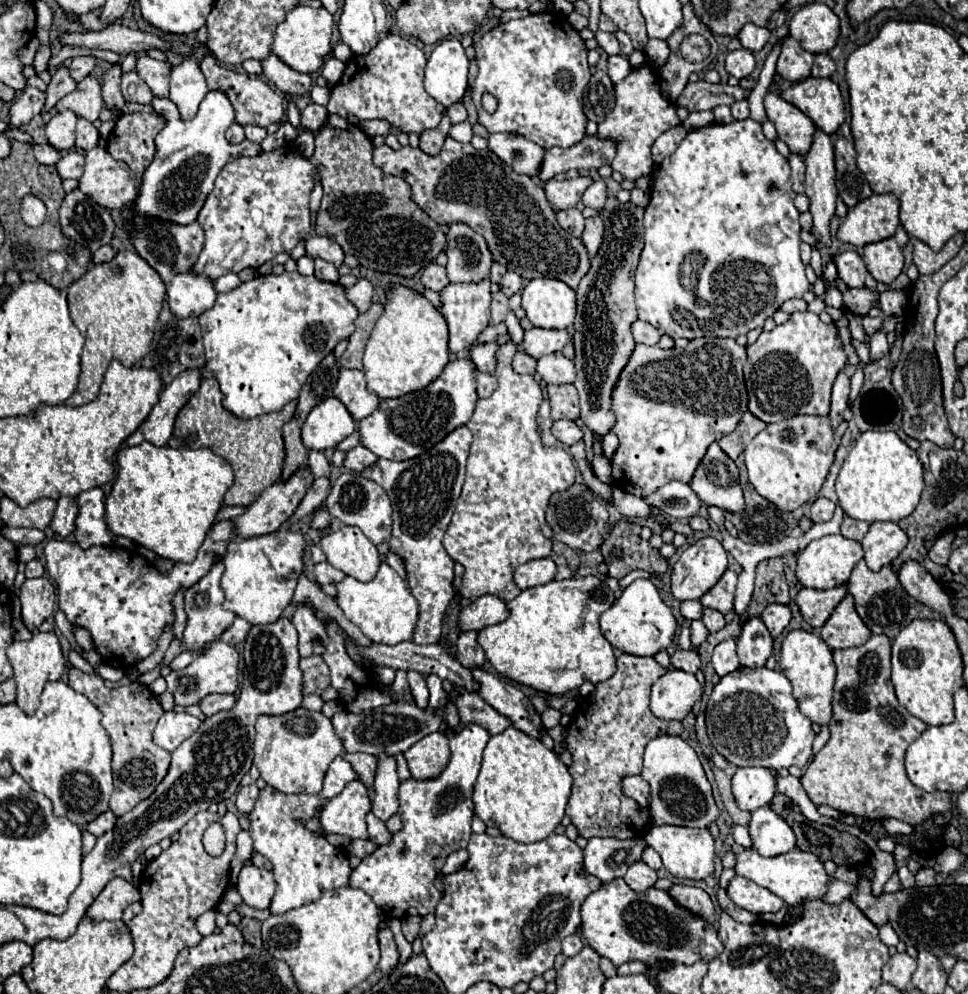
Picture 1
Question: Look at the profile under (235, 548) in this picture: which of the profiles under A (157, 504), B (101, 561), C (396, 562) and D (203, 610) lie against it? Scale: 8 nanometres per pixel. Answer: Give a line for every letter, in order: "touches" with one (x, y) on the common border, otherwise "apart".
A: apart
B: touches (227, 547)
C: apart
D: touches (224, 593)

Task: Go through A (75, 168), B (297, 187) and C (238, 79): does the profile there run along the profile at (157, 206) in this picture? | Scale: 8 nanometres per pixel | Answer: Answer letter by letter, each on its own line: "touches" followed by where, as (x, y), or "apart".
A: apart
B: touches (219, 173)
C: touches (229, 100)

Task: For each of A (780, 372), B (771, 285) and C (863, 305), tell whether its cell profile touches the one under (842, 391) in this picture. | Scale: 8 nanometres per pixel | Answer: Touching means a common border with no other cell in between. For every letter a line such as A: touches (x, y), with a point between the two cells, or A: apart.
A: touches (831, 390)
B: apart
C: apart

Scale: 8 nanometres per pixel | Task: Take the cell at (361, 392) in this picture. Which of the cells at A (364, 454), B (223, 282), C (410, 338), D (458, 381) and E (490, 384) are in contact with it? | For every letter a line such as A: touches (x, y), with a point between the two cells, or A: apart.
A: apart
B: apart
C: touches (367, 386)
D: touches (371, 412)
E: apart

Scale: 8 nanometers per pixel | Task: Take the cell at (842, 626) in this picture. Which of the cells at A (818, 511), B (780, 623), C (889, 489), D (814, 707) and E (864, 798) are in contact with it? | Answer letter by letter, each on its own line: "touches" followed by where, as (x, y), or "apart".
A: apart
B: apart
C: apart
D: touches (824, 641)
E: touches (853, 646)

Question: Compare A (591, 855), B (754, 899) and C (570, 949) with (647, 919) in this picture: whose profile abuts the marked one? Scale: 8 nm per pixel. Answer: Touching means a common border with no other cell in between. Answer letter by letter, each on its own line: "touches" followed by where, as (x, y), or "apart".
A: touches (612, 879)
B: apart
C: touches (582, 937)

